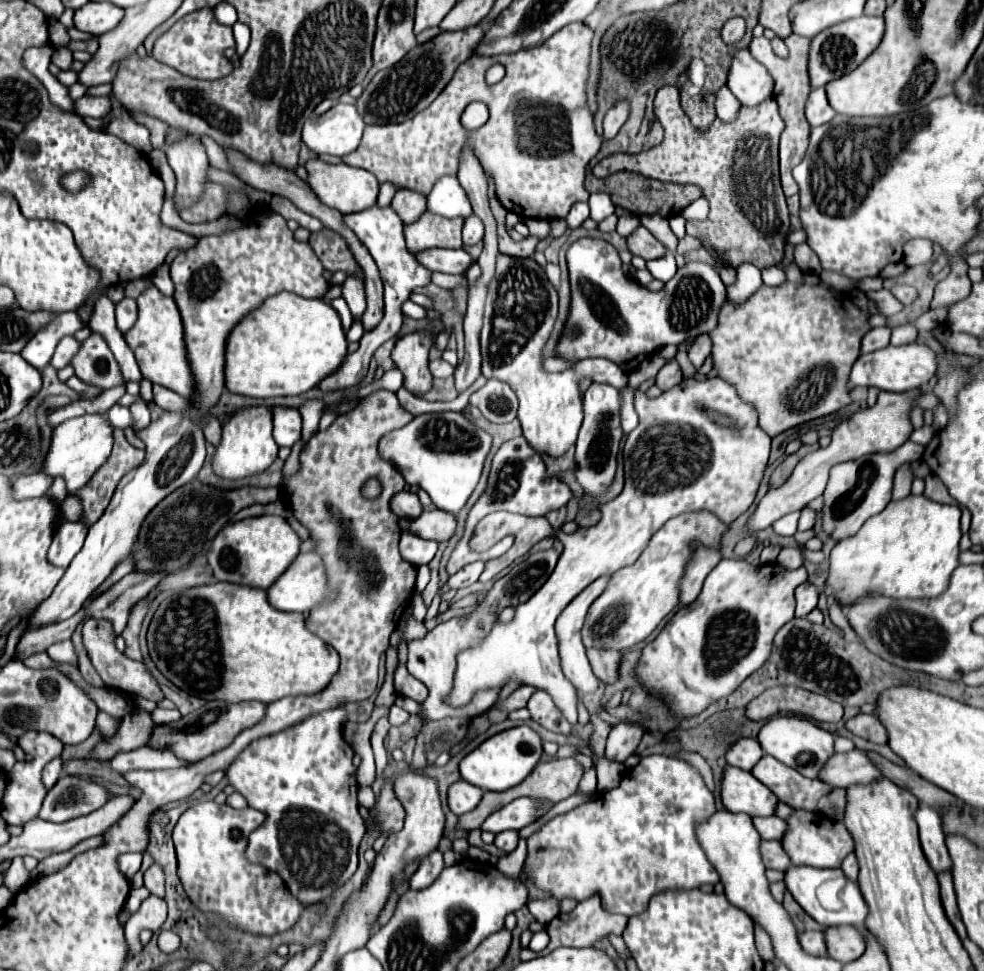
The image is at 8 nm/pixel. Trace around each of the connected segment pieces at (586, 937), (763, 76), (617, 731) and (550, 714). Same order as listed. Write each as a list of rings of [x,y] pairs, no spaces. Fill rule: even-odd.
[[[599,898],[583,900],[569,914],[559,914],[551,920],[551,950],[561,946],[591,948],[609,934],[621,936],[627,920],[623,914],[605,912]]]
[[[739,50],[733,58],[727,86],[743,106],[759,106],[773,96],[773,78],[749,50]]]
[[[619,722],[611,728],[607,738],[605,756],[617,762],[625,762],[641,742],[645,728],[641,722]]]
[[[537,690],[531,696],[527,708],[531,712],[531,718],[535,722],[539,722],[541,726],[545,726],[547,730],[561,732],[561,734],[569,734],[571,732],[571,724],[567,722],[567,718],[563,716],[563,712],[555,706],[553,698],[545,690]]]

